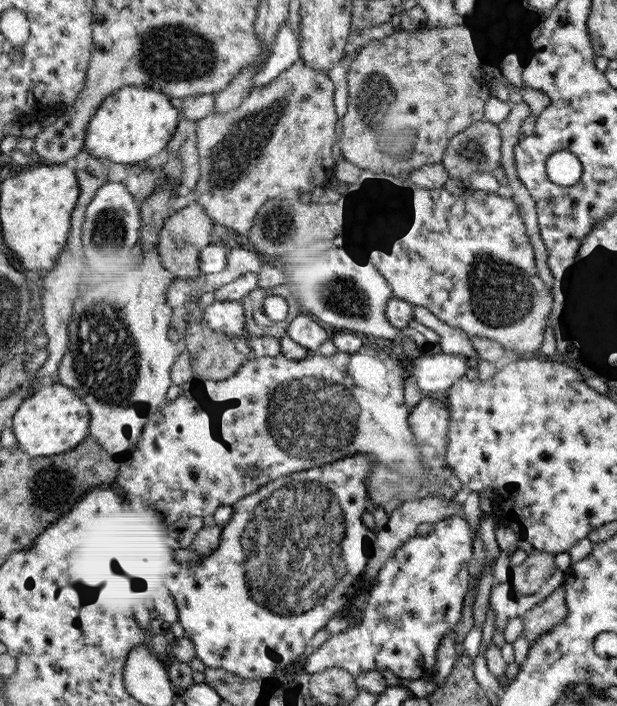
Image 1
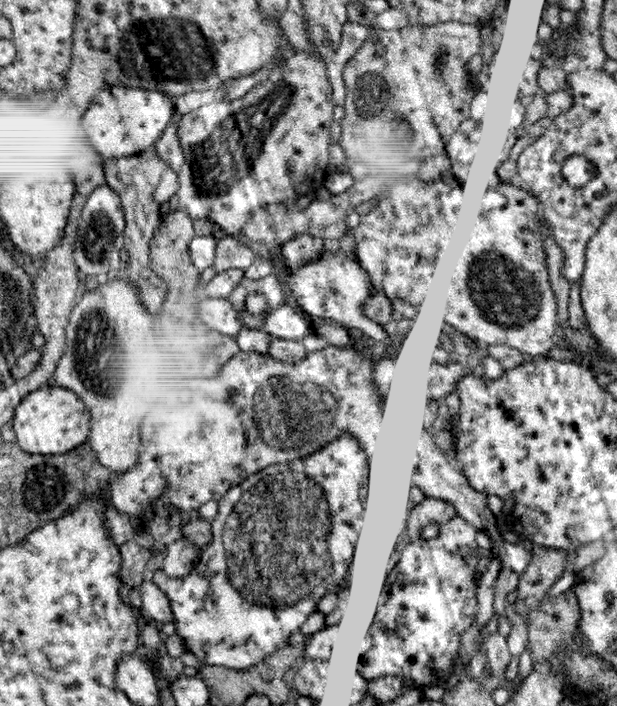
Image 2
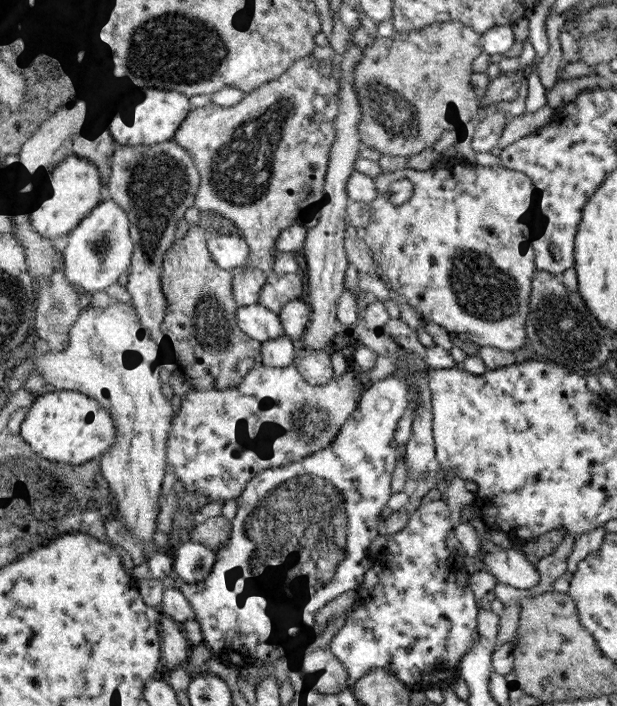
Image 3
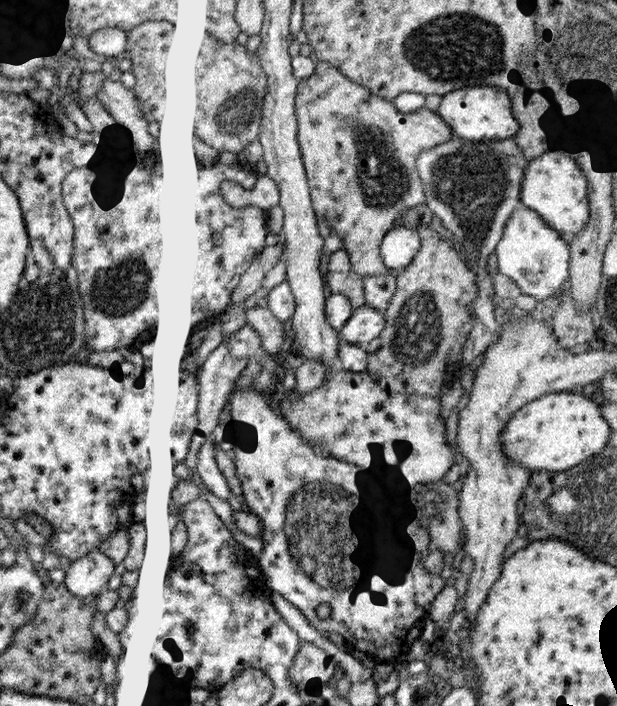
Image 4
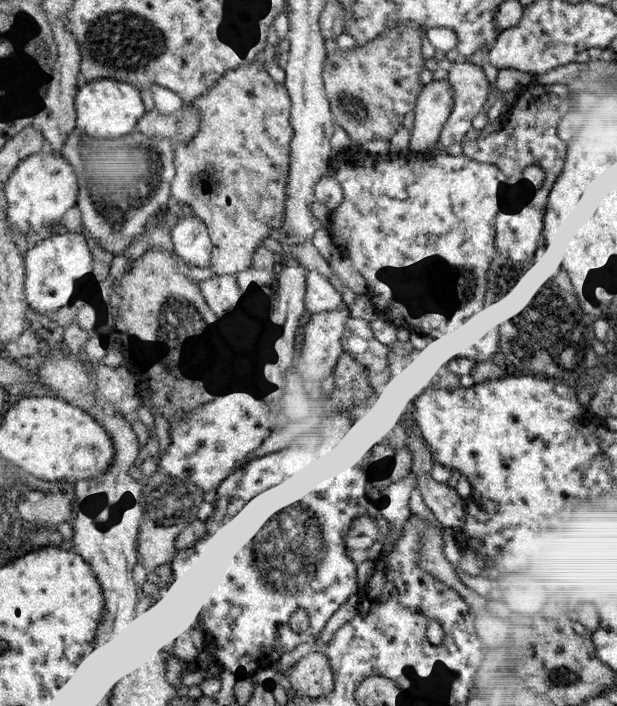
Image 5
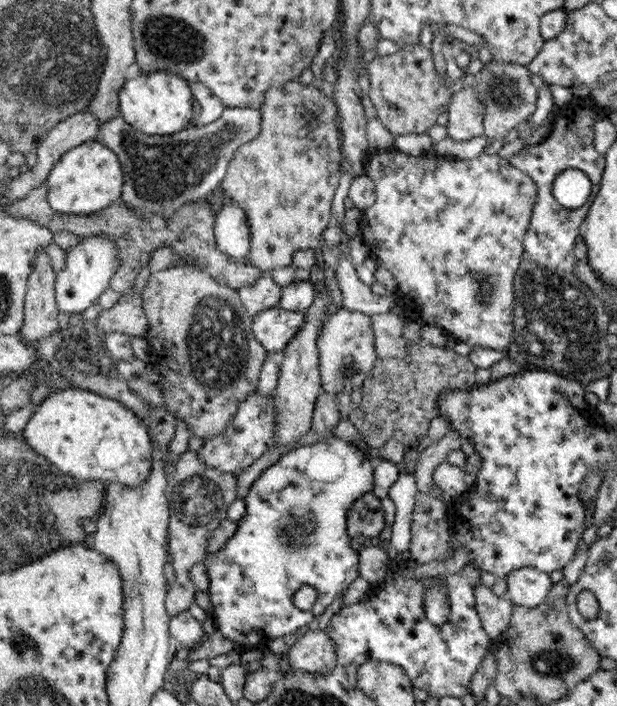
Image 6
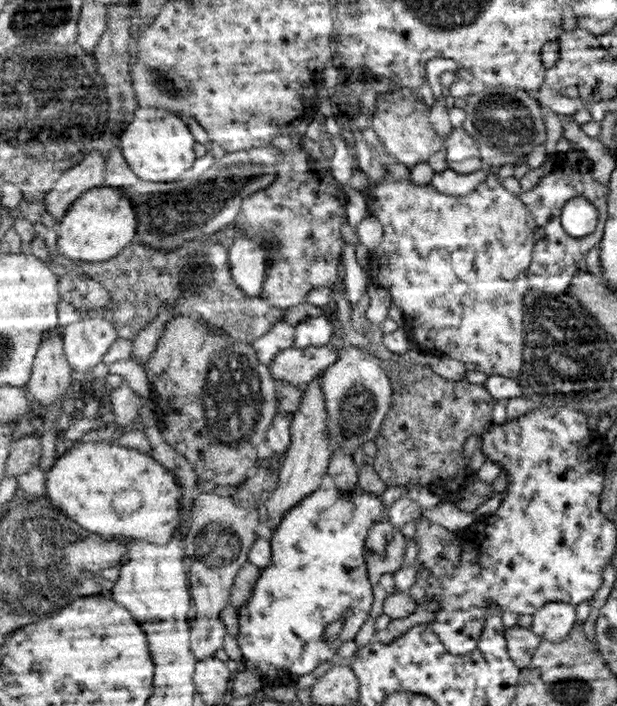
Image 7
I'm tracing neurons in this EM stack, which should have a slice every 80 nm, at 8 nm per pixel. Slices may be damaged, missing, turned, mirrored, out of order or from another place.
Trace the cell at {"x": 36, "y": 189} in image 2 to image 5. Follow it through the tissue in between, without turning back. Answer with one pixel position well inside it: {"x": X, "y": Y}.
{"x": 42, "y": 189}

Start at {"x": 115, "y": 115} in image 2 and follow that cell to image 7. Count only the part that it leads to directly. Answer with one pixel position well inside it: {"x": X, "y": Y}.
{"x": 159, "y": 145}

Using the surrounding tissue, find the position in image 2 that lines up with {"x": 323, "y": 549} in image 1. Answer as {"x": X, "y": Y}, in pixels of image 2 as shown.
{"x": 307, "y": 545}

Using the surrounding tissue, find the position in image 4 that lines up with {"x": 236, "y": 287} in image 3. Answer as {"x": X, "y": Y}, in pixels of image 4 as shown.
{"x": 392, "y": 288}

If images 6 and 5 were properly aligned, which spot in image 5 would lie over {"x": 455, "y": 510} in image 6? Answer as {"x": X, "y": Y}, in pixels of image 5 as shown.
{"x": 448, "y": 523}

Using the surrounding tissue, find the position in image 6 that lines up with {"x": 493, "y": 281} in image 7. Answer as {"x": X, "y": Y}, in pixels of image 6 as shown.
{"x": 485, "y": 248}

